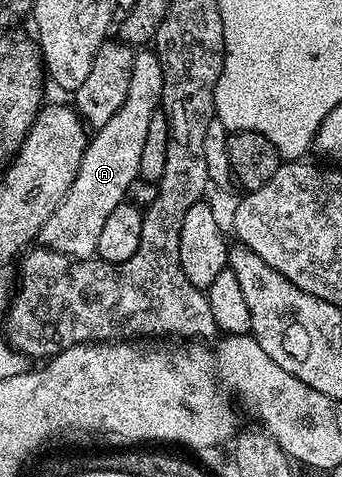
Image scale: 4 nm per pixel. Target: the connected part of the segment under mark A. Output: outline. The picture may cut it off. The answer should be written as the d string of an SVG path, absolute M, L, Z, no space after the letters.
M140 49L135 56L133 76L129 76L129 96L125 96L125 104L113 112L109 124L94 131L81 160L77 180L73 180L73 188L69 188L57 212L53 212L53 216L45 220L45 228L41 228L38 241L46 249L69 254L75 260L96 257L97 239L101 236L101 228L109 212L125 201L129 184L139 177L141 147L149 133L149 120L153 120L162 101L163 69L159 58L154 49Z

